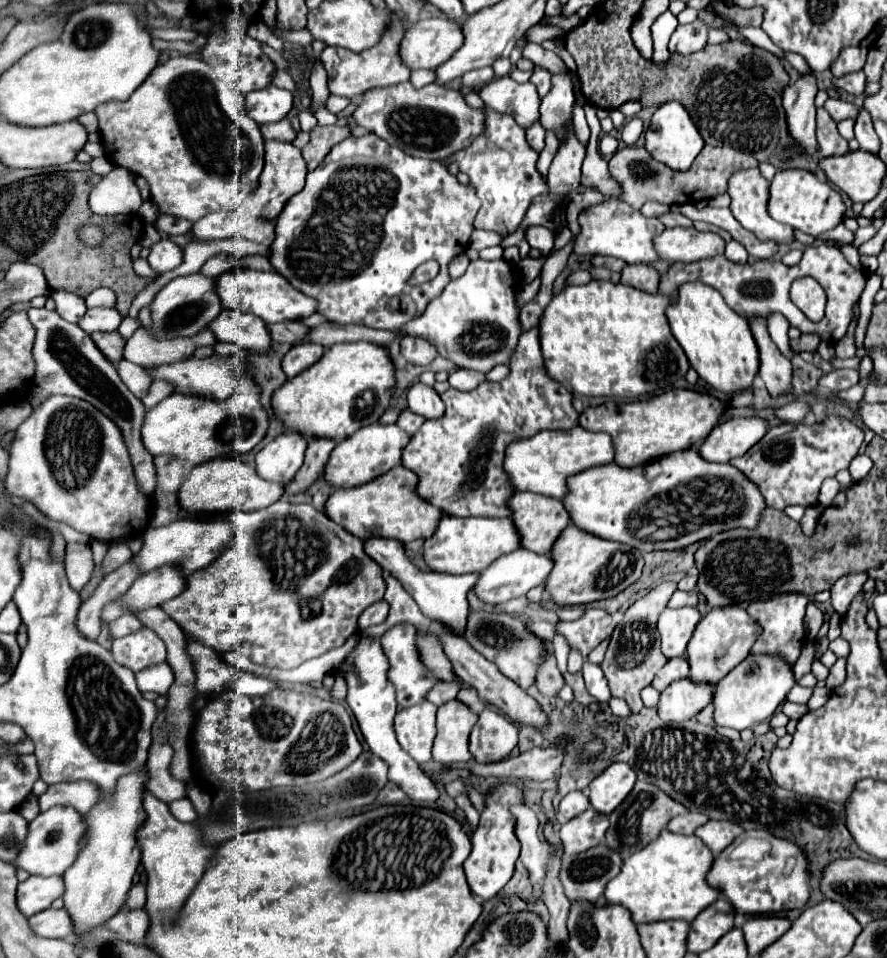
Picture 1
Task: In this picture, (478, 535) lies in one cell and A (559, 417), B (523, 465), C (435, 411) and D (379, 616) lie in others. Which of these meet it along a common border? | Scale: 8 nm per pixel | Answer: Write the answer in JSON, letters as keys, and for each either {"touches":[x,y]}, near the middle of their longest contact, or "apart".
{"A":{"touches":[477,515]},"B":"apart","C":"apart","D":"apart"}

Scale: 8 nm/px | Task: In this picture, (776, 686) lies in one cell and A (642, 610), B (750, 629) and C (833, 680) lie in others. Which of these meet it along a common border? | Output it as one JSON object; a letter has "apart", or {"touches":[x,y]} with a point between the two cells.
{"A":"apart","B":{"touches":[731,670]},"C":"apart"}

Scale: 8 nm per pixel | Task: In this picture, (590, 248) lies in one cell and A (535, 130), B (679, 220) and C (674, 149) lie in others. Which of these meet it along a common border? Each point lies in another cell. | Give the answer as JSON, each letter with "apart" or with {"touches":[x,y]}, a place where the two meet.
{"A":"apart","B":{"touches":[661,222]},"C":"apart"}

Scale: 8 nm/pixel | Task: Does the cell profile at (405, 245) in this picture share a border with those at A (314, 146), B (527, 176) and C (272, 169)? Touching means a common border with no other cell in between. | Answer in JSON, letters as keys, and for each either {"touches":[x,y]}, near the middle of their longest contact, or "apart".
{"A":{"touches":[329,152]},"B":{"touches":[479,201]},"C":{"touches":[292,196]}}

